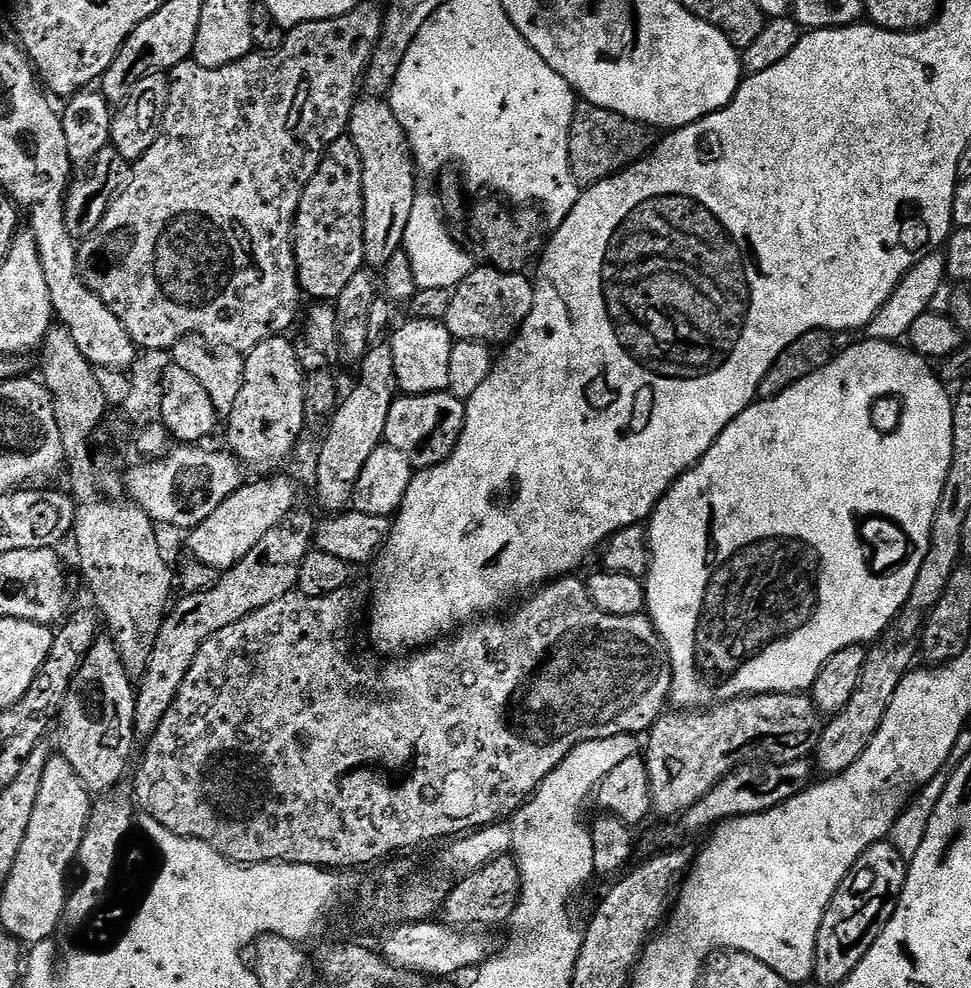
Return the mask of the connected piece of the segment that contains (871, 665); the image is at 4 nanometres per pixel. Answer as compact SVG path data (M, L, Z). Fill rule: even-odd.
M877 643L867 649L866 666L862 666L862 678L858 678L858 690L850 697L850 702L842 711L835 713L832 720L823 725L820 740L816 744L814 764L824 771L825 777L842 774L842 770L850 770L854 762L870 746L874 734L882 726L882 718L886 714L886 706L890 706L890 698L894 698L894 690L902 682L902 678L913 667L912 652L908 648L899 648L896 644Z

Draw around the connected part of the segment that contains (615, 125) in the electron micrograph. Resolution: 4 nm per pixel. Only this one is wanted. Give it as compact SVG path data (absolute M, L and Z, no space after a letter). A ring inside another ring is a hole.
M587 102L577 103L576 113L570 122L568 157L570 170L581 186L597 184L610 178L631 164L637 164L654 147L653 129L647 124L626 118L617 112L599 108Z

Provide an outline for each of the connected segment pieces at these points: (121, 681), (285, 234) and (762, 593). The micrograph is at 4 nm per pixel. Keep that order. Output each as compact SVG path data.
M97 638L80 668L72 676L70 690L60 707L58 717L60 724L59 751L76 771L78 778L88 787L89 793L103 794L111 792L121 783L124 771L128 768L128 759L132 756L132 740L136 734L136 688L134 681L126 674L123 660L112 638Z
M362 2L354 10L350 10L341 16L331 16L325 20L311 20L303 26L297 26L287 33L282 42L282 46L276 52L267 54L249 54L241 58L238 62L230 62L221 68L207 68L206 66L198 66L195 60L189 58L183 60L178 66L174 66L167 73L168 77L168 105L166 106L166 114L164 115L164 127L158 134L158 138L154 142L154 146L150 146L150 150L146 150L146 154L142 154L142 158L135 161L131 165L130 175L123 188L116 193L112 199L112 205L106 210L106 214L102 218L102 222L94 231L87 233L86 238L81 239L78 244L76 253L76 261L80 267L80 277L98 298L102 298L102 302L106 302L110 306L110 310L114 310L114 314L118 318L118 322L122 322L122 326L126 326L126 330L130 334L130 338L136 344L137 349L144 350L149 348L152 352L160 352L163 350L171 350L179 340L185 338L196 337L201 341L207 342L209 345L215 346L220 350L227 350L232 354L247 354L254 346L258 346L258 342L266 342L275 336L285 335L289 330L288 327L296 320L296 315L300 312L300 300L302 301L302 293L300 291L300 278L296 266L296 245L294 243L294 233L296 231L296 212L300 208L300 199L306 190L306 186L310 182L310 178L318 170L320 165L320 157L324 155L328 145L333 144L339 136L345 135L350 122L350 114L352 106L358 99L358 89L361 87L364 73L367 69L369 61L372 60L372 51L376 49L376 43L380 40L381 34L384 32L384 12L376 4L368 4Z
M867 338L861 339L861 341L861 344L850 345L845 352L844 349L837 351L832 361L826 366L822 366L822 370L814 370L814 374L810 374L810 378L802 378L802 382L790 386L790 390L778 394L772 400L754 402L745 412L738 414L738 418L734 418L734 422L730 422L730 426L726 426L726 430L722 430L722 434L714 442L714 446L710 446L707 454L692 469L688 472L683 472L672 483L671 490L661 498L658 506L647 521L646 531L648 533L650 559L648 562L648 575L644 580L646 615L653 626L656 627L657 634L664 639L664 645L668 651L670 666L672 667L672 694L670 700L673 705L677 704L680 707L677 709L711 710L721 704L729 704L732 700L739 700L742 696L768 696L772 692L807 693L811 689L814 678L830 657L838 654L838 650L846 650L846 646L854 646L855 644L868 646L879 641L883 637L880 635L887 630L888 623L891 620L893 623L899 617L901 608L910 598L910 590L914 590L914 575L898 576L902 572L900 565L908 564L910 568L915 567L918 557L924 556L930 546L934 514L938 510L938 502L942 498L942 490L946 486L946 478L950 474L950 466L952 465L952 447L954 446L952 405L954 400L951 395L948 397L946 390L948 388L945 381L937 375L934 368L931 368L933 365L920 356L919 353L913 351L912 348L905 346L903 343L893 341L869 340Z

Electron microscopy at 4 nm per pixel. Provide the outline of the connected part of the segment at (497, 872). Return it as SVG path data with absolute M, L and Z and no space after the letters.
M513 855L498 857L476 872L461 875L456 882L442 905L442 916L447 923L460 930L485 930L511 921L520 894L519 868Z

